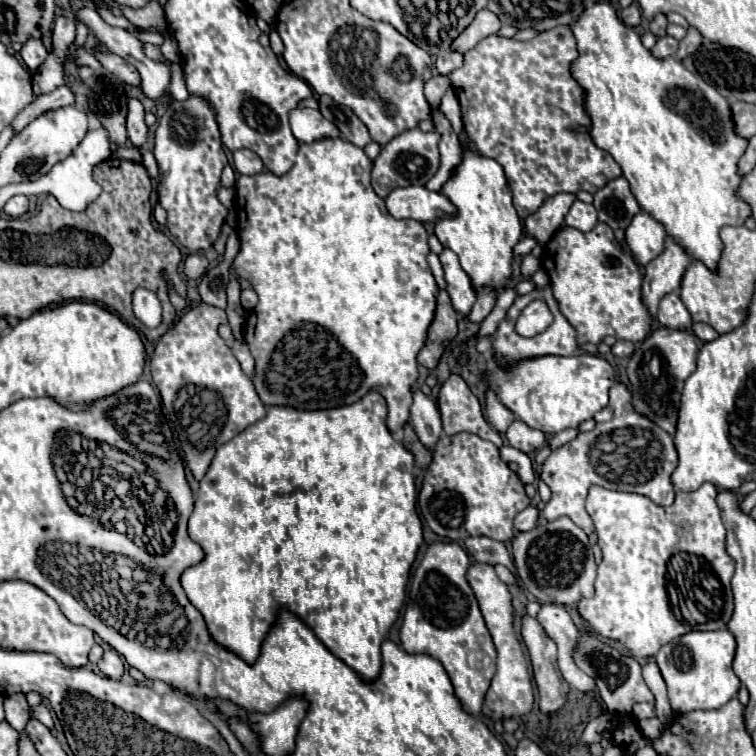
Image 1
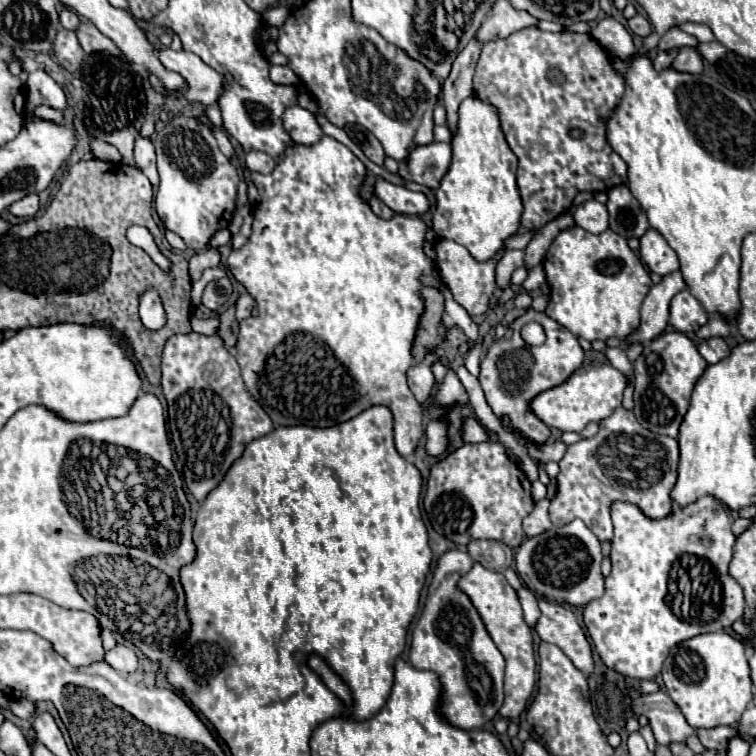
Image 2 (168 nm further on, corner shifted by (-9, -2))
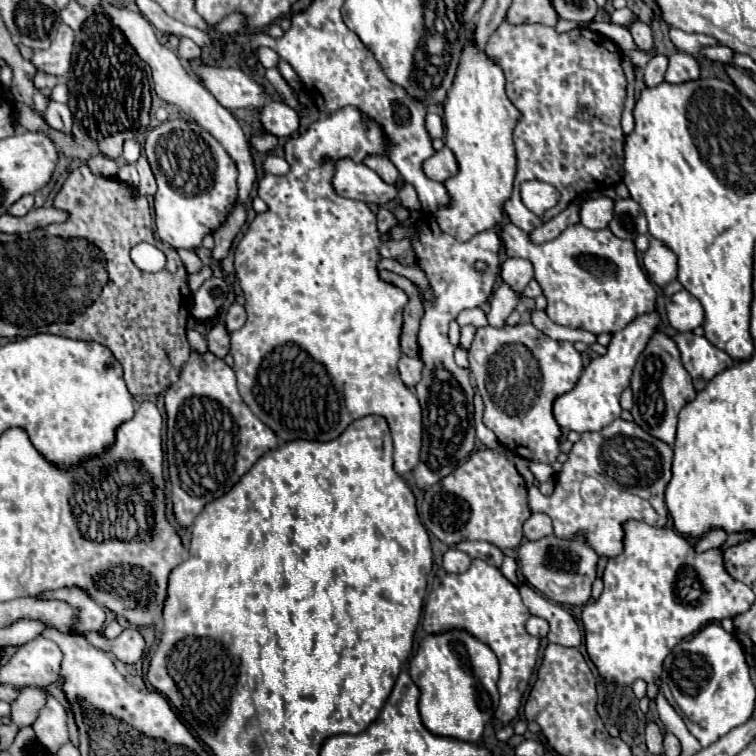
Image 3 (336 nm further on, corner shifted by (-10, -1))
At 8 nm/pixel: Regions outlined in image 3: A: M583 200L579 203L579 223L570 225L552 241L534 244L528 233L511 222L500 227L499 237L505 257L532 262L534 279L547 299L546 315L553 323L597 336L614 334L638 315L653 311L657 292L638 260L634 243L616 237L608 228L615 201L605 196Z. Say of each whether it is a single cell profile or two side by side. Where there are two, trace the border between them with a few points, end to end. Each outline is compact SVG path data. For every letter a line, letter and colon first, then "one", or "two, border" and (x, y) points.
A: two, border (579, 223), (581, 222), (593, 229), (607, 228)

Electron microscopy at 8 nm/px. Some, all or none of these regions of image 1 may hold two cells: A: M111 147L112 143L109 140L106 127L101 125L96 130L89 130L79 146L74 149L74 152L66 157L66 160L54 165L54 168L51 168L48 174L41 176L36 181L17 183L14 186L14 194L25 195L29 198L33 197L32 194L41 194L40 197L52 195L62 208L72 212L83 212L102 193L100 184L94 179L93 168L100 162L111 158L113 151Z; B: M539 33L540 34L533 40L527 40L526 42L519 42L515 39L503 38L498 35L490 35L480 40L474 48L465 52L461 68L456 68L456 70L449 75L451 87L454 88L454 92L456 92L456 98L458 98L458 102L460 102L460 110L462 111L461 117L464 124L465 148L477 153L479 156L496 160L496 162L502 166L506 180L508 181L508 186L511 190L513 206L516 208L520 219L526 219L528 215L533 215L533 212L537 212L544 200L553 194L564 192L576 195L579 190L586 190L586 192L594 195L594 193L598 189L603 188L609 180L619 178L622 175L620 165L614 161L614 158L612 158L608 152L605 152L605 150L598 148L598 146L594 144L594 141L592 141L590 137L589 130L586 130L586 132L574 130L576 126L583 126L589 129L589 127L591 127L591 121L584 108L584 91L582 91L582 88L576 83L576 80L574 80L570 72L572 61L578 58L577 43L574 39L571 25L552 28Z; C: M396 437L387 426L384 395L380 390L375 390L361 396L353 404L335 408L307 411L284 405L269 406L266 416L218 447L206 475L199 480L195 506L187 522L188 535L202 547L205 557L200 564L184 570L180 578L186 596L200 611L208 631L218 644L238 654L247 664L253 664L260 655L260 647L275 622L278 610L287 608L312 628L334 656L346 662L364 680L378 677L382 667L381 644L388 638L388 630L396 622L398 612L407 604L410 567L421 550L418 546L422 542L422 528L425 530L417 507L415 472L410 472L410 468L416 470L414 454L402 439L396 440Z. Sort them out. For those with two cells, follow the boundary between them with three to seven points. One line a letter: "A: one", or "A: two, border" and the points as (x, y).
A: one
B: one
C: one

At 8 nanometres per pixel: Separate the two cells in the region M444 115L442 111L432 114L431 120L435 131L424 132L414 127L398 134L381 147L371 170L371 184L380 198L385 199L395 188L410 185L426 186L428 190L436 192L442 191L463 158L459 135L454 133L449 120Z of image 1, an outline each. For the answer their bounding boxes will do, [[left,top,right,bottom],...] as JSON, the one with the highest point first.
[[428,111,463,192],[371,127,440,199]]

